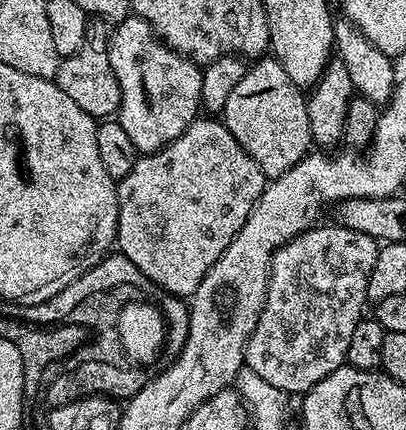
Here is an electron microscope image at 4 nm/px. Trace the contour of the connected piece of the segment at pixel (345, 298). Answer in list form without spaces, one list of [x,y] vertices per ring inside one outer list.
[[[338,223],[322,225],[320,224],[313,229],[306,229],[301,235],[297,235],[291,241],[285,242],[271,256],[271,274],[267,277],[267,298],[263,304],[263,310],[259,316],[257,327],[253,331],[253,335],[249,335],[247,346],[243,352],[243,360],[246,368],[257,371],[257,375],[261,375],[261,379],[273,383],[273,387],[277,387],[282,393],[288,395],[308,393],[313,386],[321,383],[321,379],[325,379],[325,375],[333,375],[333,371],[343,368],[347,359],[347,352],[349,351],[349,338],[353,336],[353,330],[357,328],[357,323],[362,321],[365,316],[363,305],[366,306],[368,304],[367,288],[369,287],[369,271],[373,271],[373,259],[377,259],[377,251],[379,250],[377,242],[361,231],[347,229],[344,225]]]

